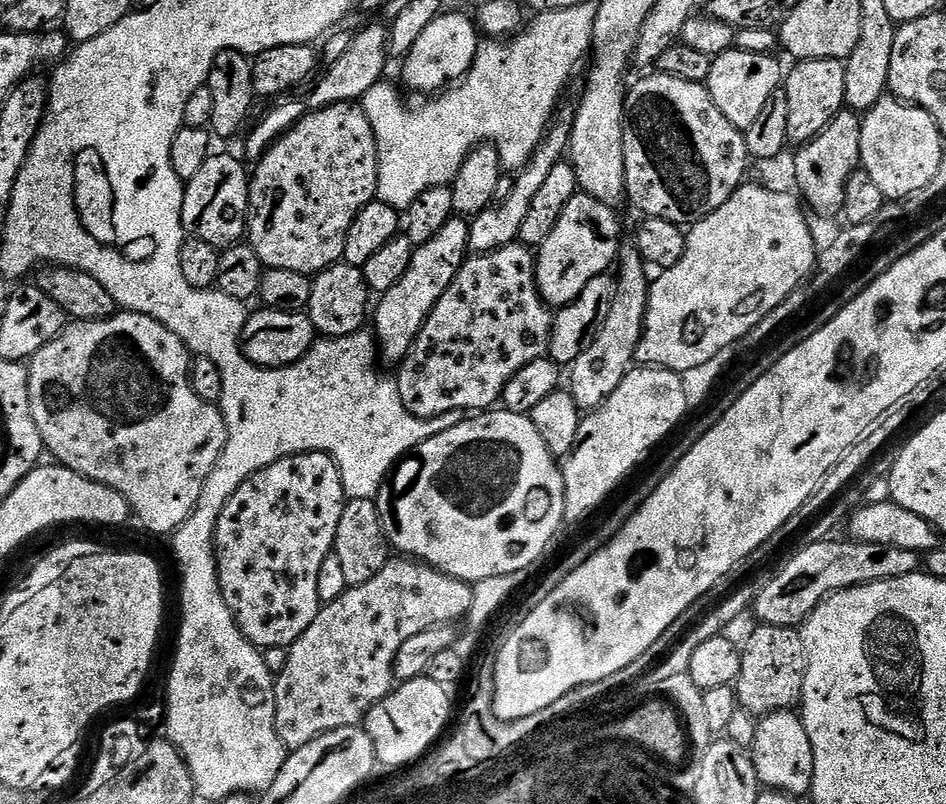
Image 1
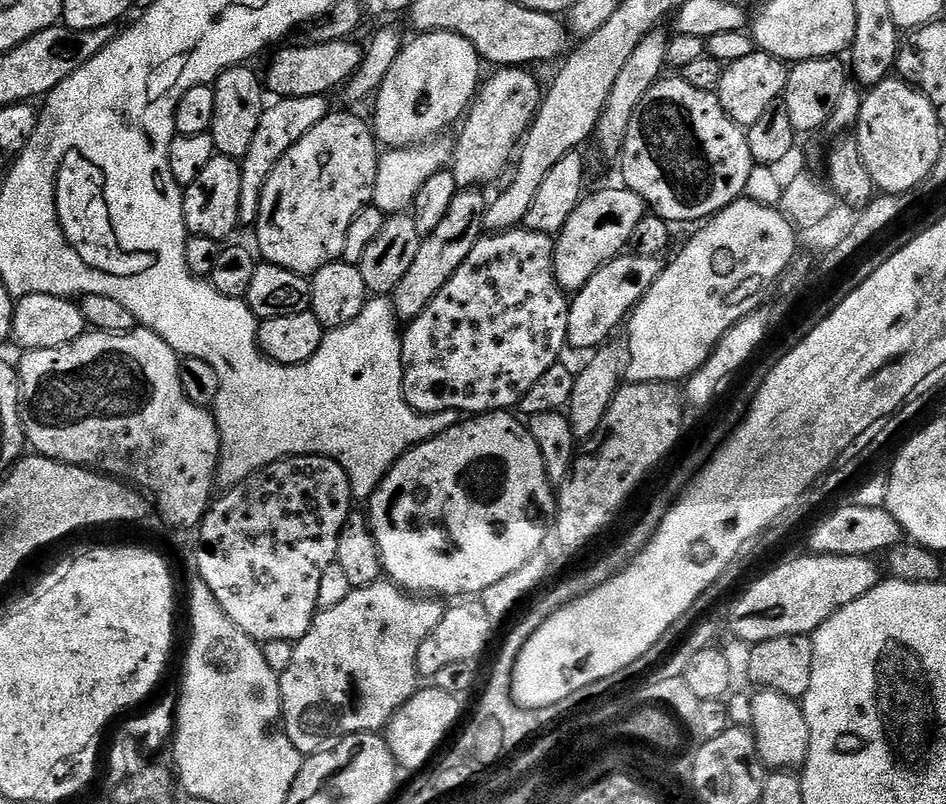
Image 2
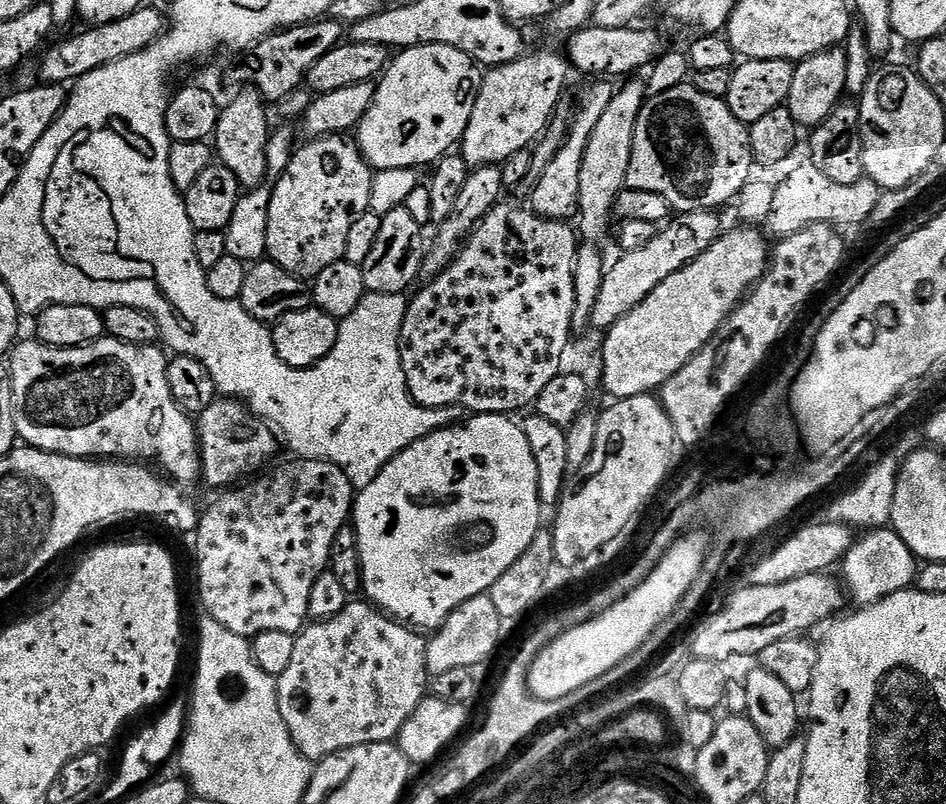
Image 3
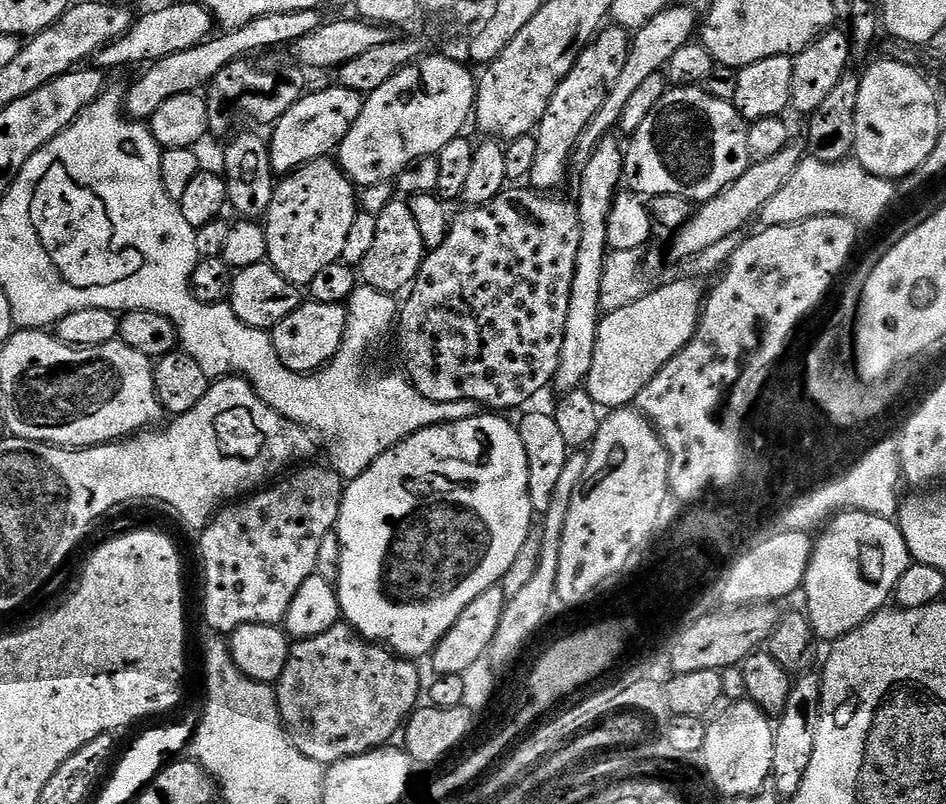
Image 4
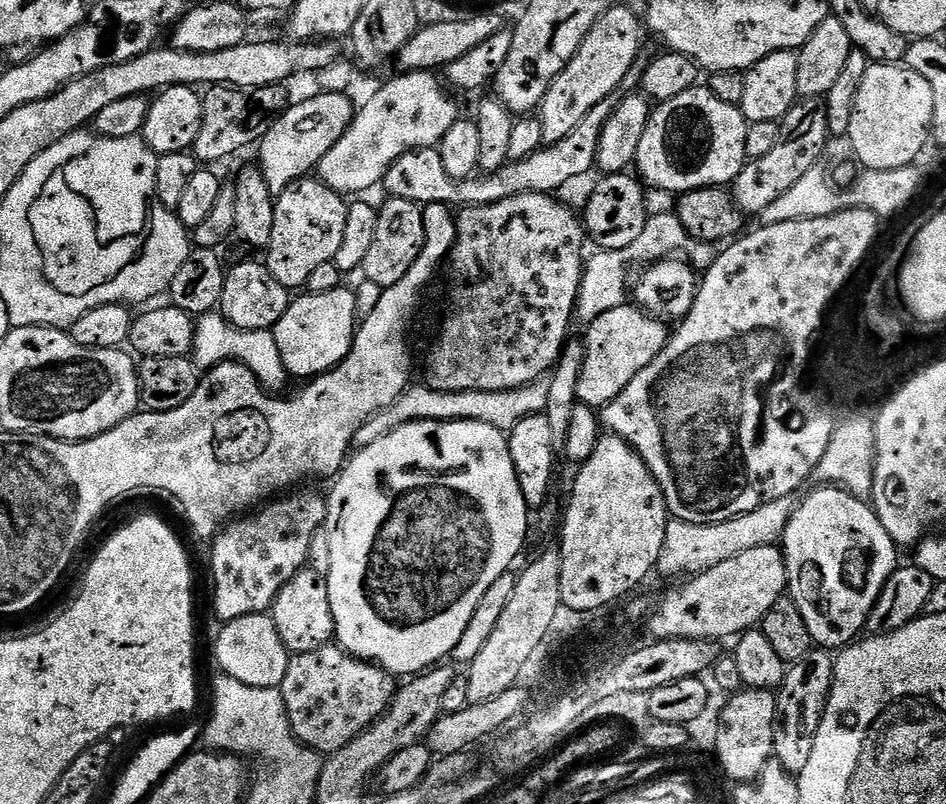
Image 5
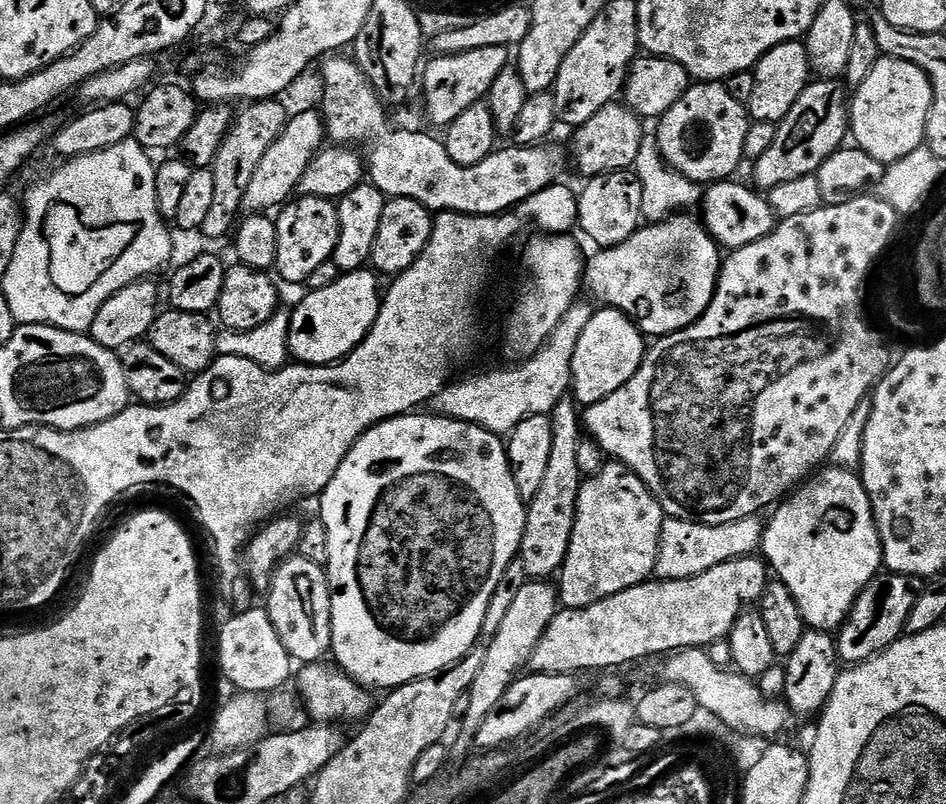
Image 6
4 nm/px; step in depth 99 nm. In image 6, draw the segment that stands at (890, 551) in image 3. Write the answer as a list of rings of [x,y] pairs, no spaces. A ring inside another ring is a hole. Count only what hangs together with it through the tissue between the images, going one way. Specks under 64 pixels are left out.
[[[839,466],[825,467],[823,470],[817,471],[807,482],[799,485],[771,515],[772,514],[772,517],[767,517],[764,525],[764,542],[762,545],[763,559],[775,575],[776,572],[780,575],[777,576],[779,583],[785,584],[790,590],[790,594],[794,594],[794,602],[798,602],[798,610],[802,610],[802,618],[804,619],[805,625],[807,625],[809,629],[818,632],[835,633],[843,626],[844,619],[850,614],[850,610],[854,606],[858,594],[862,594],[864,587],[867,586],[875,576],[881,575],[884,562],[884,547],[880,544],[880,535],[876,529],[876,519],[872,513],[872,503],[864,489],[863,479],[861,479],[855,471],[846,468]]]

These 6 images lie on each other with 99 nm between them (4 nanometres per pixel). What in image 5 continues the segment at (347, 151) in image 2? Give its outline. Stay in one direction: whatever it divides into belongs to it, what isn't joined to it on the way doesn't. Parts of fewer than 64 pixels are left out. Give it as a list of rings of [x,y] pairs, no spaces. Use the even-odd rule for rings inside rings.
[[[319,178],[295,180],[275,201],[274,234],[266,252],[266,263],[270,274],[284,288],[303,289],[318,266],[335,261],[338,246],[342,246],[342,234],[346,234],[349,201]]]

